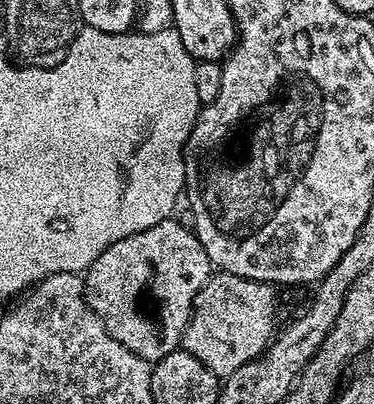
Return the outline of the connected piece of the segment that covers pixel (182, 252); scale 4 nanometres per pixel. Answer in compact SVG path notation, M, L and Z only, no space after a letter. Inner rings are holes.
M171 218L156 226L148 226L148 230L140 230L140 234L132 234L128 238L120 238L120 242L112 242L112 246L108 246L108 250L104 250L104 254L100 254L100 258L96 258L96 262L92 262L92 266L84 273L86 301L90 304L91 310L97 314L100 322L108 330L108 334L112 334L112 338L116 338L116 342L120 342L120 346L128 346L128 350L132 350L132 354L136 354L147 362L157 362L179 347L182 331L186 328L187 321L190 320L190 310L194 307L194 300L198 296L199 290L205 286L212 275L212 265L204 246L200 246L197 236L187 225L185 228L176 221L177 219Z

